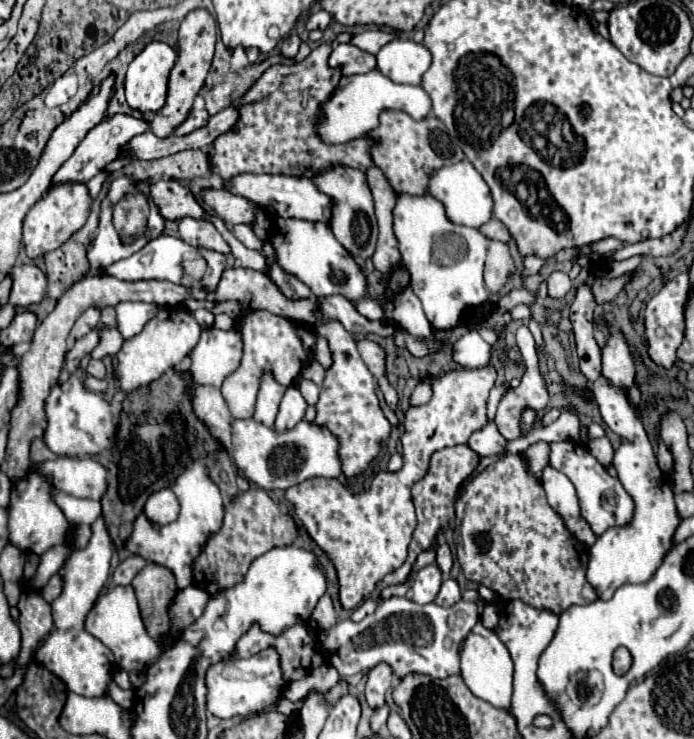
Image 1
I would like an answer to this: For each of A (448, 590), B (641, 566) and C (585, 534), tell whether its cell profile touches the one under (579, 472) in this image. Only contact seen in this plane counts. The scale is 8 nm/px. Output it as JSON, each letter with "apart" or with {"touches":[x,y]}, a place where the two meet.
{"A":"apart","B":{"touches":[633,508]},"C":{"touches":[577,497]}}

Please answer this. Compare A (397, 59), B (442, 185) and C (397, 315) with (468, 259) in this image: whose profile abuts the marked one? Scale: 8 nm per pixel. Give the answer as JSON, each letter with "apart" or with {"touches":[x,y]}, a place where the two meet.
{"A":"apart","B":{"touches":[447,217]},"C":{"touches":[422,307]}}

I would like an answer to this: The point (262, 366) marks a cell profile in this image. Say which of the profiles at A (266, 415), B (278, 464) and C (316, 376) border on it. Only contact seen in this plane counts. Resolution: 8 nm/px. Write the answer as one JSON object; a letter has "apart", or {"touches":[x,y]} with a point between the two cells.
{"A":{"touches":[259,386]},"B":{"touches":[243,418]},"C":{"touches":[303,366]}}

